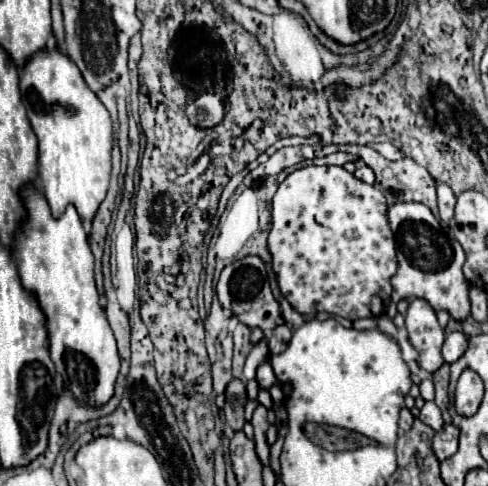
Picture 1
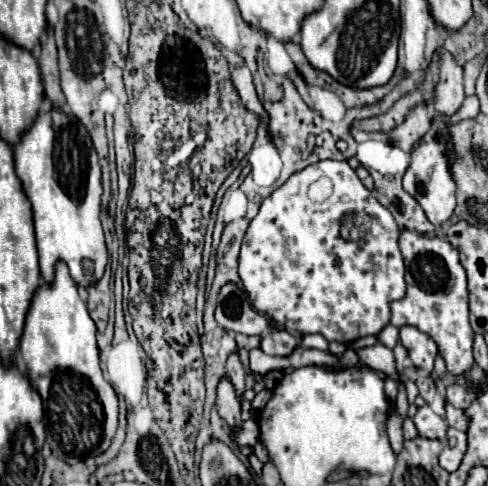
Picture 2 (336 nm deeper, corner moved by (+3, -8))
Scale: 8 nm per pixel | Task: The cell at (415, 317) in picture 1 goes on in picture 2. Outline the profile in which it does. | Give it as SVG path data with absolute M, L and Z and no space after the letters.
M402 326L400 328L400 342L406 346L408 356L412 358L416 368L424 368L424 370L432 372L438 348L436 348L436 342L428 334L424 334L412 326Z

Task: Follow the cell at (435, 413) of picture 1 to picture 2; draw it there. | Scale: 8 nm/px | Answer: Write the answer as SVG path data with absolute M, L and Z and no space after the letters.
M428 404L422 406L422 408L418 408L418 412L414 416L414 424L416 424L420 436L424 436L424 438L442 440L446 436L446 430L448 430L444 418L438 416Z

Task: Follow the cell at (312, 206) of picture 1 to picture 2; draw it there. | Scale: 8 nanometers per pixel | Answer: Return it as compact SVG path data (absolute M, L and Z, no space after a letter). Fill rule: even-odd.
M320 160L316 164L306 166L304 170L292 174L288 178L288 182L284 182L278 190L274 190L260 206L260 212L256 214L256 218L250 222L246 236L242 240L242 250L240 250L240 266L238 266L238 274L242 278L242 284L250 296L252 306L270 316L276 324L284 326L284 328L294 328L300 334L322 334L328 342L354 342L360 336L368 336L368 334L378 334L388 322L390 322L390 302L400 300L406 292L406 280L404 280L404 262L402 262L402 254L398 250L398 236L400 236L400 228L392 216L392 212L388 212L388 208L384 208L374 196L372 192L360 182L360 178L356 176L356 172L348 166L346 160ZM320 180L328 180L330 182L330 194L326 198L320 198L320 194L316 194L316 182Z

